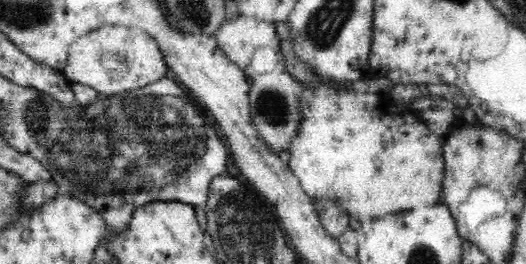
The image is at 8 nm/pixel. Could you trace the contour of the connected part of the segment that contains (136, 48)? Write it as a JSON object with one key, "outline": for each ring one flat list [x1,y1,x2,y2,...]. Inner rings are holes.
{"outline":[[120,24,102,25,76,38,68,49,67,66,63,70,72,83,80,83,94,88,99,94,116,94,122,90,136,90,166,77,167,61,157,41,138,28,128,28],[104,56,116,56,126,64,126,70,114,70,110,74,104,70]]}

